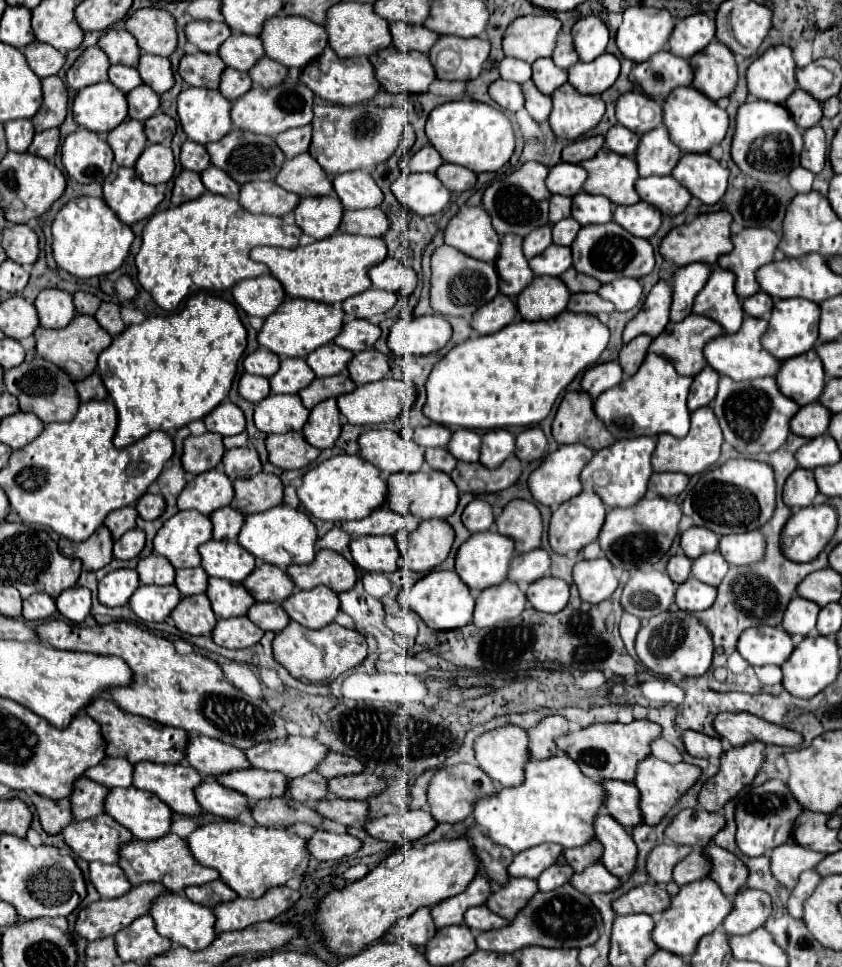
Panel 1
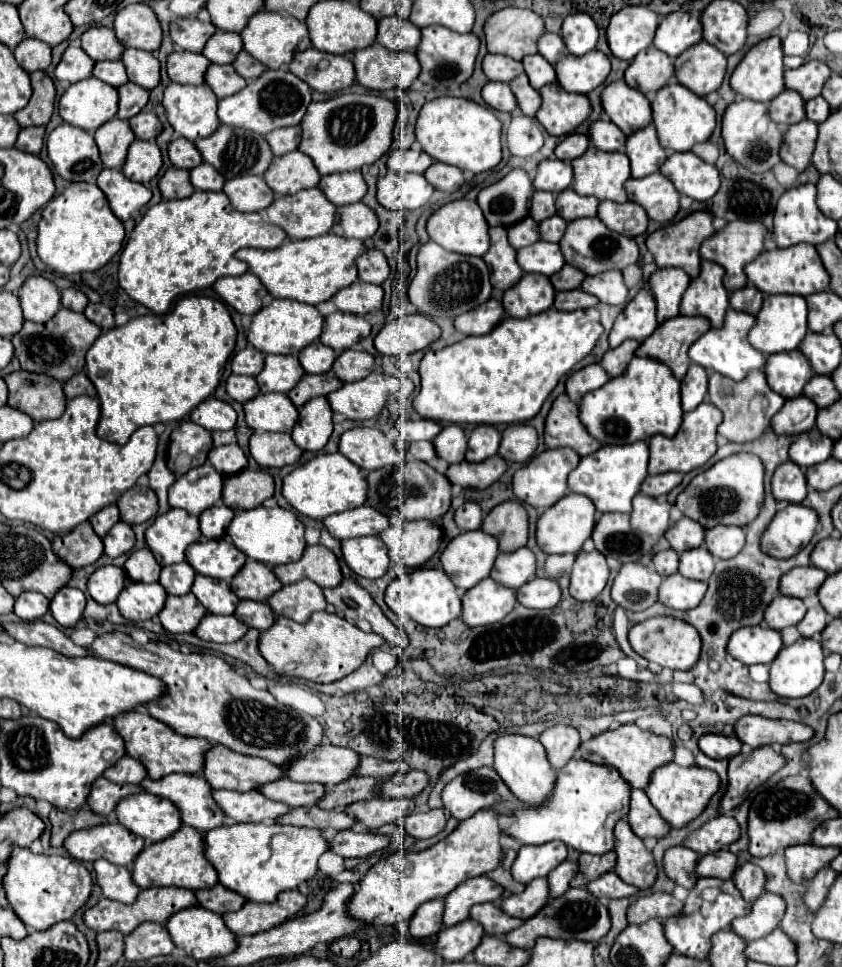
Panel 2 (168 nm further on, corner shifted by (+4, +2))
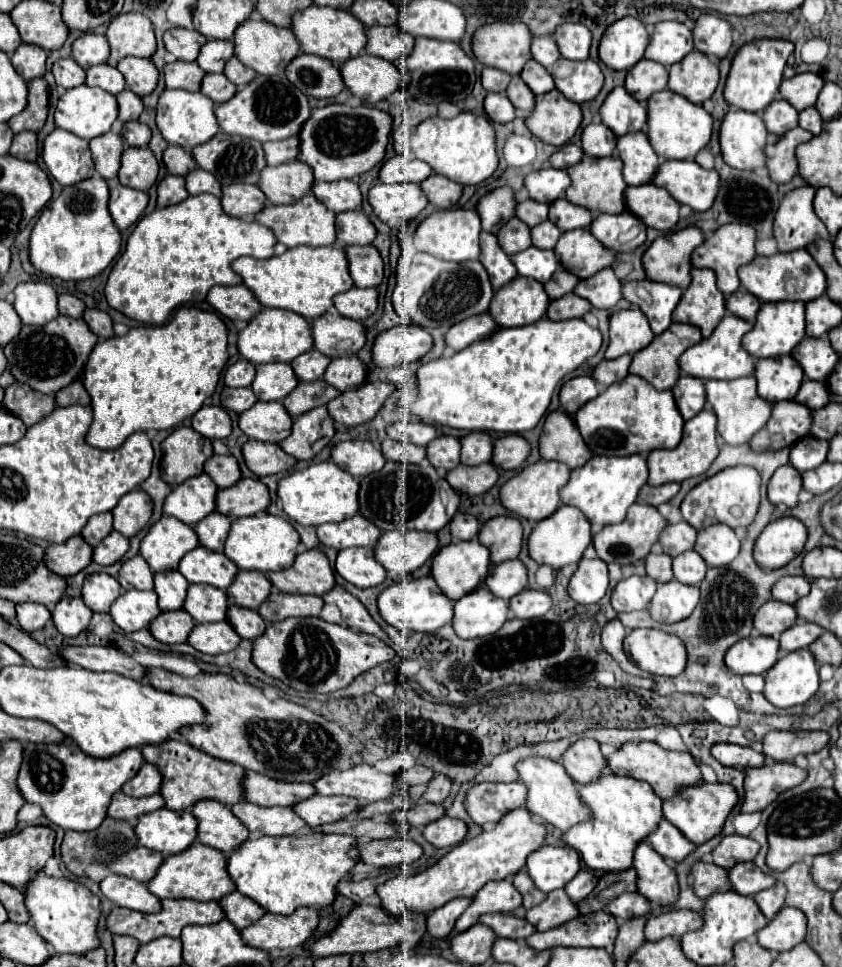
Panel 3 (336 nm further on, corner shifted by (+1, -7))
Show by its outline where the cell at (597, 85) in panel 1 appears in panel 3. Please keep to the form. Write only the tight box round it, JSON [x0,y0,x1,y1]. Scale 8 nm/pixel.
[549,59,603,103]

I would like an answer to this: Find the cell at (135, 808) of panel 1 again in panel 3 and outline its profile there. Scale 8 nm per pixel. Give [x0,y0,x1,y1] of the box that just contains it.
[135,807,197,855]

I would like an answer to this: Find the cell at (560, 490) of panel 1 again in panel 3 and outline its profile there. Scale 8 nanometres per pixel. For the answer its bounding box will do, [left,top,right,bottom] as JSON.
[501,461,571,521]

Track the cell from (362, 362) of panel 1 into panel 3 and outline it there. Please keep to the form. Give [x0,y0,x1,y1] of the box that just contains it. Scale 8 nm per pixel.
[323,355,367,391]

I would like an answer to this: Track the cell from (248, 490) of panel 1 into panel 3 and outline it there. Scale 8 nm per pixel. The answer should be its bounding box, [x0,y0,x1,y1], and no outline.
[217,479,271,519]

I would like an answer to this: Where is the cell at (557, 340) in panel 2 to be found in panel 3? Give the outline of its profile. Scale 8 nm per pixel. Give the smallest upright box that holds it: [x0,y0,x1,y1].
[411,317,601,433]

